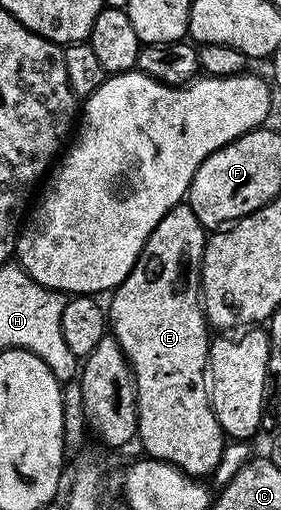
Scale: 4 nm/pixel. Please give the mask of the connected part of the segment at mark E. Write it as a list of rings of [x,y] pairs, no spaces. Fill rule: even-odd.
[[[189,204],[173,206],[152,228],[132,272],[109,295],[108,326],[120,344],[130,370],[134,373],[134,395],[138,398],[138,436],[151,459],[166,462],[197,480],[213,475],[221,452],[228,443],[210,407],[208,359],[211,331],[200,297],[202,257],[206,251],[207,227],[196,220]]]

